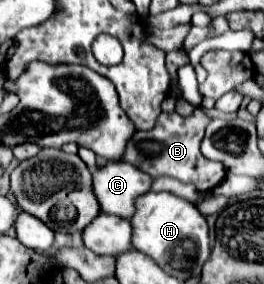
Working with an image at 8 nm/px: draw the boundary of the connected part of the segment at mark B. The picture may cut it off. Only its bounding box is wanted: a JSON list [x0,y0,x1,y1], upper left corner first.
[120,108,226,192]

